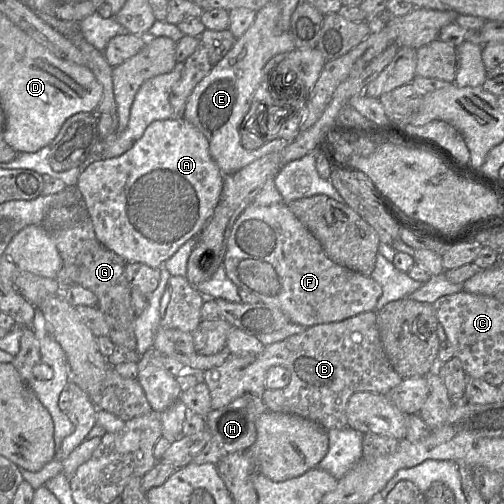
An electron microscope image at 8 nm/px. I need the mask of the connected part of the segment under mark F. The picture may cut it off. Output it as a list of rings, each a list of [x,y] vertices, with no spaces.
[[[284,202],[270,206],[251,203],[243,210],[229,235],[223,264],[227,276],[239,289],[247,290],[262,302],[278,307],[292,323],[306,327],[339,322],[363,312],[374,311],[382,295],[381,285],[372,277],[333,262],[317,238]]]

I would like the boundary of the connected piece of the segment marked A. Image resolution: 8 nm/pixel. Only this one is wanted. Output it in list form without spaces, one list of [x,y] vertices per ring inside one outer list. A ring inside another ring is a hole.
[[[171,118],[166,120],[156,120],[149,124],[142,137],[124,154],[118,157],[100,159],[91,163],[80,173],[77,188],[82,194],[89,217],[91,217],[96,238],[102,245],[114,251],[127,262],[144,263],[150,267],[160,269],[182,245],[188,240],[196,238],[202,232],[213,216],[214,210],[220,201],[224,178],[225,176],[222,174],[210,154],[209,142],[203,133],[185,118]]]

